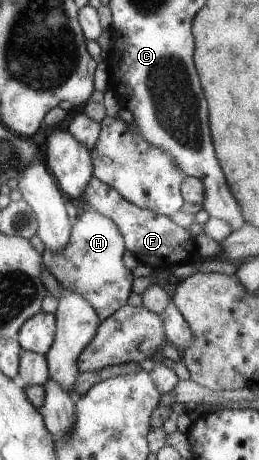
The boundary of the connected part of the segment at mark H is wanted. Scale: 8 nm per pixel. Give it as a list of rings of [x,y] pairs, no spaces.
[[[90,209],[76,219],[64,251],[53,254],[45,250],[44,265],[63,288],[85,297],[101,321],[107,320],[128,303],[133,293],[134,276],[123,263],[126,244],[115,223],[107,216]]]

